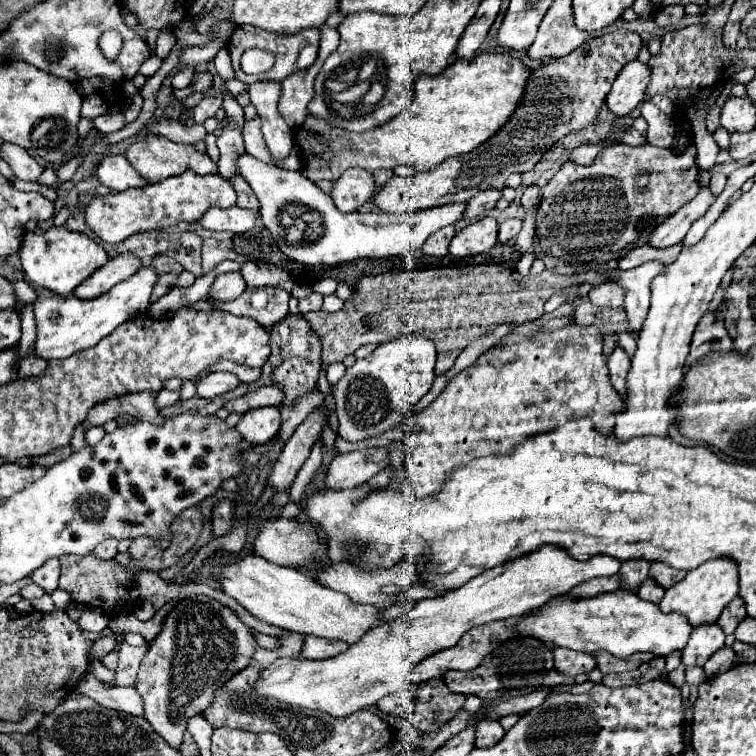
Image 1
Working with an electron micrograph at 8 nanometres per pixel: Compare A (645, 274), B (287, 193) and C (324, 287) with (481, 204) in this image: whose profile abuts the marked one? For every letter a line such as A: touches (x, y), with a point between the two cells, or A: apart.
A: apart
B: touches (464, 210)
C: apart

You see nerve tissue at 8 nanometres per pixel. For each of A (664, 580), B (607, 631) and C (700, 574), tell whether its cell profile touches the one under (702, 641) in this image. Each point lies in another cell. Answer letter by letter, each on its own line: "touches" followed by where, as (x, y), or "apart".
A: apart
B: touches (688, 639)
C: touches (704, 624)

